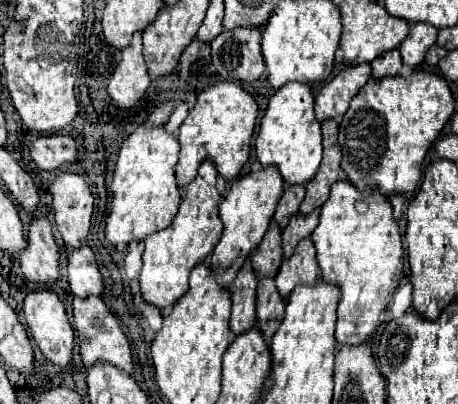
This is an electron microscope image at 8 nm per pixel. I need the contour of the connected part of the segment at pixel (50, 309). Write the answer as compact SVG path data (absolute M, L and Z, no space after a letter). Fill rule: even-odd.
M34 291L24 299L24 315L28 329L32 333L34 343L42 351L42 355L58 367L68 367L72 363L72 347L74 347L74 331L68 321L66 309L54 291Z

